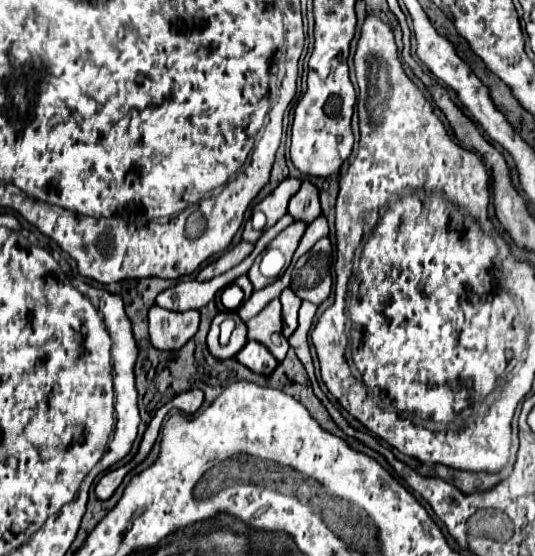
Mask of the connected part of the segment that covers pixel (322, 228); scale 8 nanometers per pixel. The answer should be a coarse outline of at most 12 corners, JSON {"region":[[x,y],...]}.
{"region":[[323,215],[307,225],[293,259],[307,253],[329,233]]}

